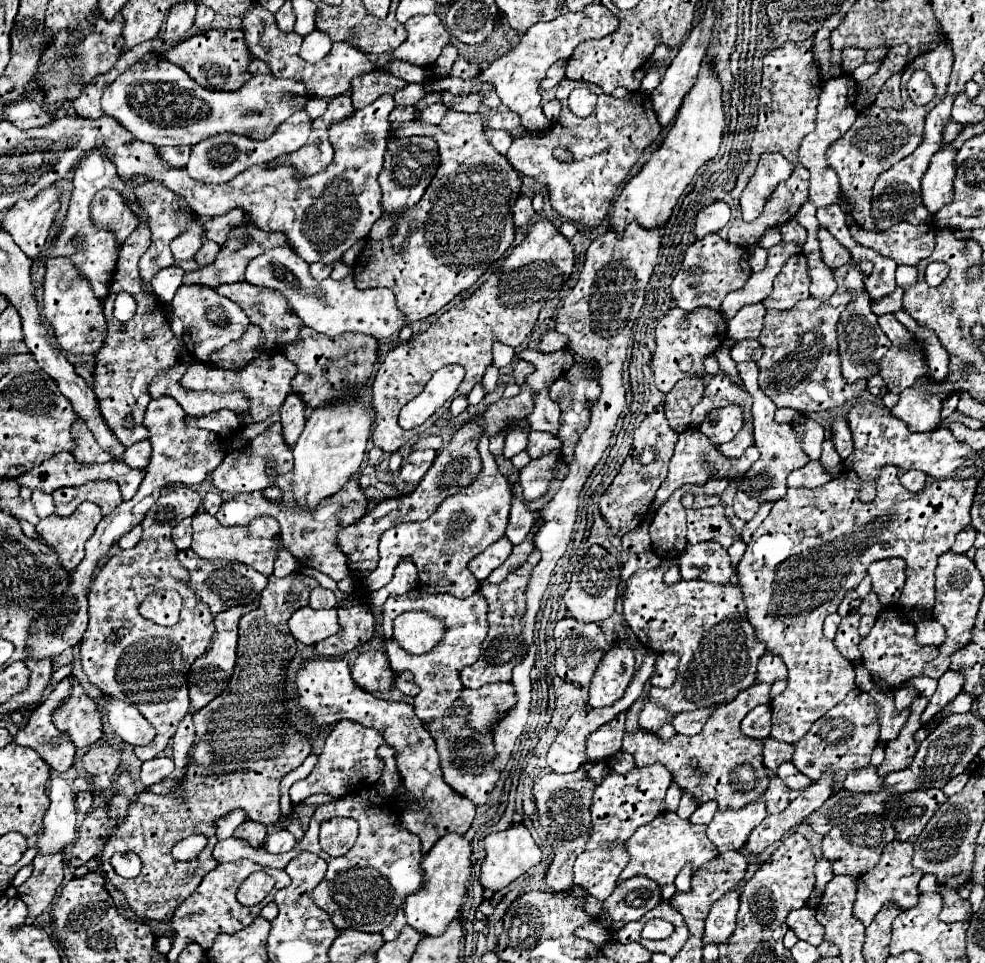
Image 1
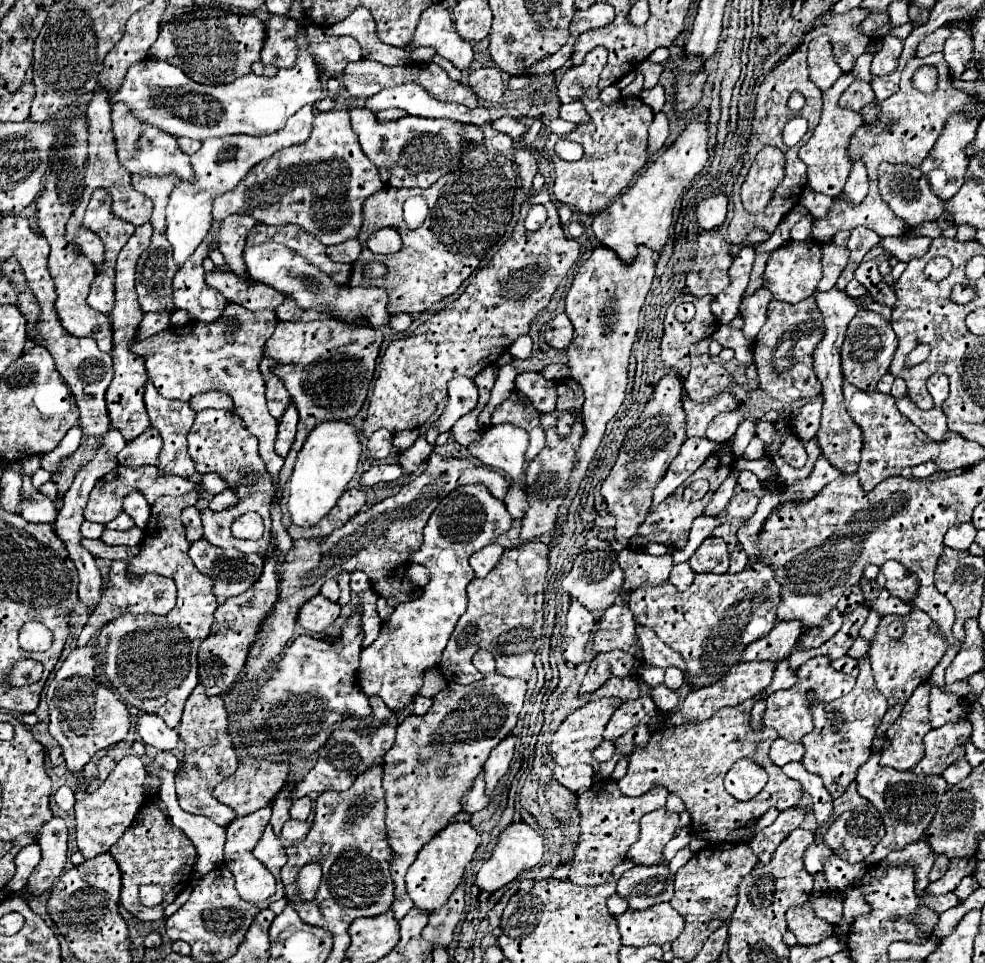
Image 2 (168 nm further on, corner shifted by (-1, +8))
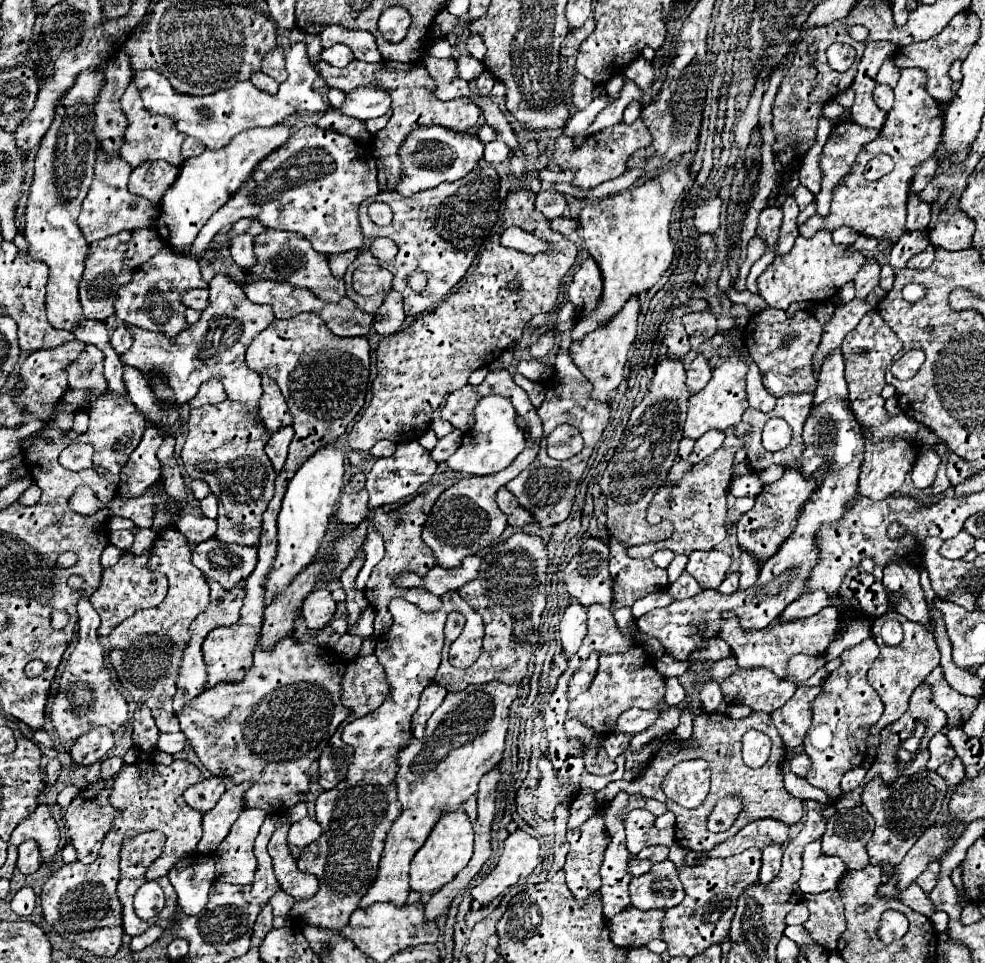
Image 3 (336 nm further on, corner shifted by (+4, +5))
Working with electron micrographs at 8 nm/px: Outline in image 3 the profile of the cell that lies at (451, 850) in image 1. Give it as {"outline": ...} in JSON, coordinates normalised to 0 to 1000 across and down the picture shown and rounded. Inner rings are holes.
{"outline":[[[456,842],[446,848],[431,877],[421,886],[417,894],[417,923],[425,927],[442,927],[476,896],[480,888],[480,859],[472,842]]]}

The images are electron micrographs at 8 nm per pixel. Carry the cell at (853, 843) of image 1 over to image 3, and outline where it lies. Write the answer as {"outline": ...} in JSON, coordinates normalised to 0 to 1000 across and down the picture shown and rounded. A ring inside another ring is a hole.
{"outline":[[[866,838],[866,840],[850,840],[848,848],[842,848],[840,853],[840,863],[834,871],[836,877],[836,886],[838,888],[850,888],[860,902],[878,902],[882,898],[882,890],[880,890],[880,873],[884,871],[888,861],[888,853],[886,848],[876,840],[876,838]]]}

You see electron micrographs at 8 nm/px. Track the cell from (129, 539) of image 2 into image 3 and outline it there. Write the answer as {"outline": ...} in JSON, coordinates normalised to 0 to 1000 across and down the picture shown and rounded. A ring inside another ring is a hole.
{"outline":[[[111,564],[111,568],[105,572],[105,576],[103,576],[103,587],[105,587],[105,591],[109,591],[109,589],[115,589],[117,585],[119,585],[119,580],[123,578],[123,572],[121,570],[117,570],[113,564]]]}

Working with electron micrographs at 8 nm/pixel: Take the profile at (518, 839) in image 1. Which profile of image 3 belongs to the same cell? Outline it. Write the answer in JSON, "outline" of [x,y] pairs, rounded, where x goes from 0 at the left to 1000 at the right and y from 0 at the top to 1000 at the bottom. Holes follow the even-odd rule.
{"outline":[[[525,861],[513,871],[511,888],[507,890],[505,900],[490,913],[488,919],[478,923],[478,931],[488,940],[498,938],[515,921],[523,919],[527,913],[533,913],[547,896],[547,875],[533,863]]]}

